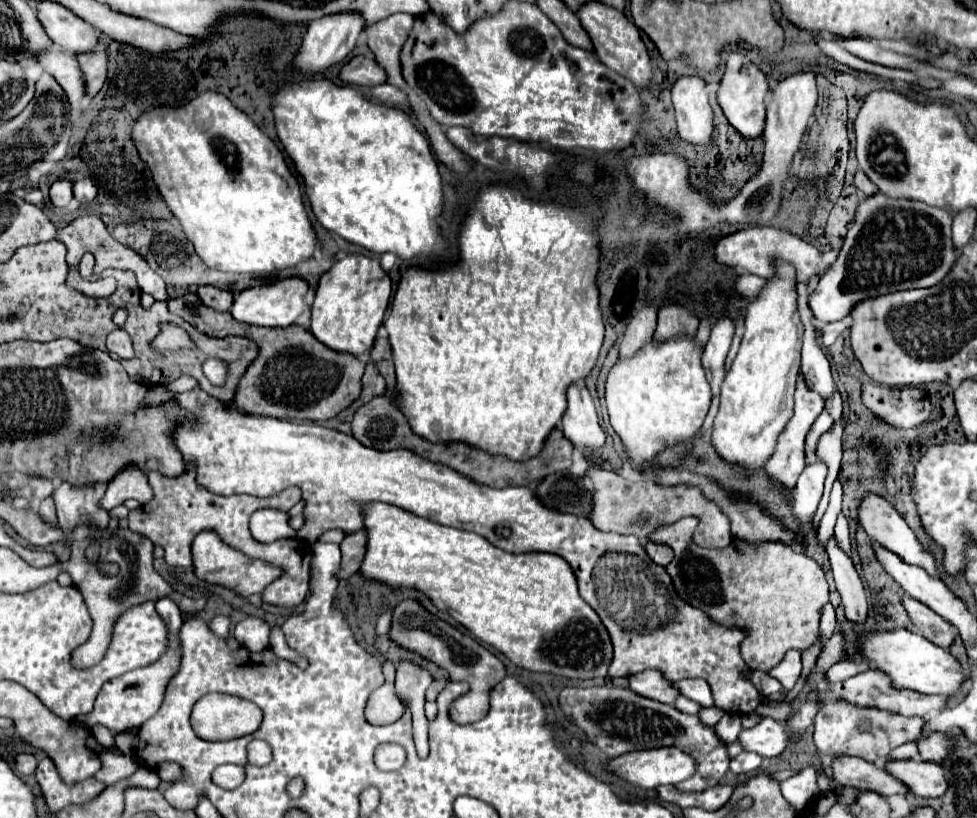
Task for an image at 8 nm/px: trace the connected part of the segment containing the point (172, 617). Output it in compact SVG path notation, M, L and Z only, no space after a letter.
M160 599L156 603L156 611L168 625L168 649L166 649L166 653L160 659L156 659L152 665L128 671L128 673L124 673L116 679L106 681L102 685L98 697L96 697L96 705L94 705L96 707L96 717L94 717L94 711L90 715L82 715L82 717L76 719L78 725L92 727L96 723L102 723L110 731L118 733L118 731L126 731L126 729L132 729L132 727L140 727L142 723L146 723L160 709L160 705L147 705L146 701L149 701L149 704L150 701L164 701L166 687L168 687L170 679L174 677L174 673L178 673L178 669L180 669L182 649L180 649L178 633L180 633L180 627L182 627L182 615L180 615L178 605L172 599Z

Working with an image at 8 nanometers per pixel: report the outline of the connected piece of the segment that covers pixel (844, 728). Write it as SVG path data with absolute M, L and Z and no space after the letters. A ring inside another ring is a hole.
M824 705L816 715L814 743L820 755L854 755L864 761L886 761L890 751L920 737L924 719L898 717L880 709L858 709L854 705Z

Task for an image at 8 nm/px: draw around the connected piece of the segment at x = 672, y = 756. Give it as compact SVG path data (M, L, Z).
M662 747L662 749L650 749L650 751L634 751L634 753L626 753L616 759L610 759L606 763L606 771L622 777L632 787L650 791L660 785L676 785L676 783L692 777L696 769L694 769L694 759L690 755L686 755L674 747Z

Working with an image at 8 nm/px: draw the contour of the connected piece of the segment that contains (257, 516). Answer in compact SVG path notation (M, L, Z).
M260 509L250 517L250 533L260 543L294 537L294 529L288 527L288 515L272 509Z

